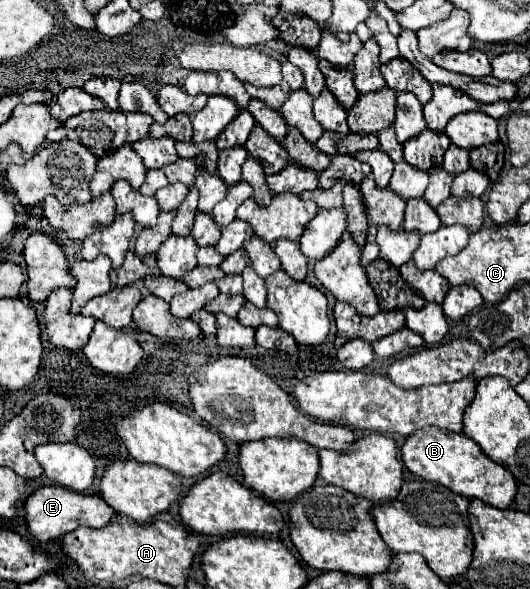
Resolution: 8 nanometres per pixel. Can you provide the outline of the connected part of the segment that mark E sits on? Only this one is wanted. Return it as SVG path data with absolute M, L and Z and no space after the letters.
M40 487L36 489L26 501L24 501L24 513L26 513L26 527L30 529L34 543L48 543L52 539L58 539L66 535L68 531L74 531L78 527L102 527L106 525L116 511L106 505L100 495L82 495L74 493L66 487Z

